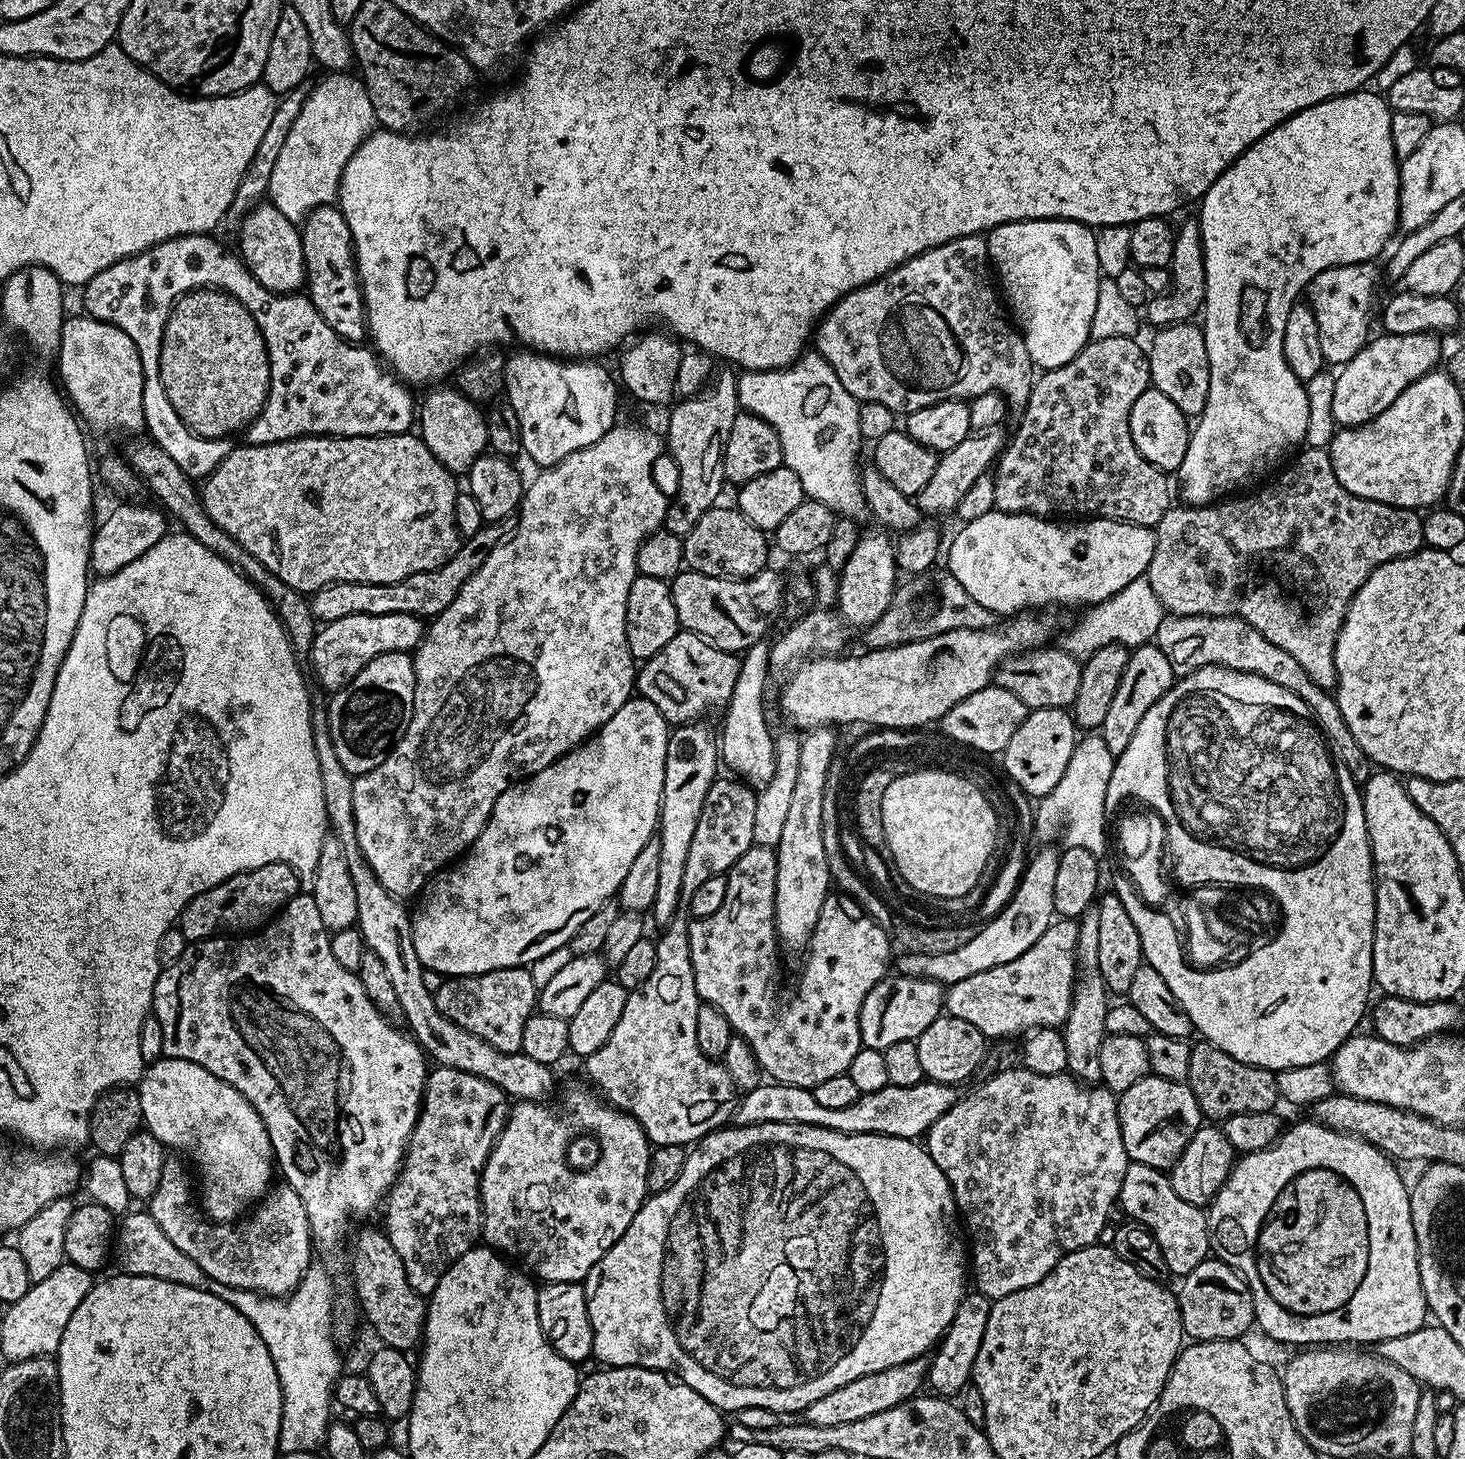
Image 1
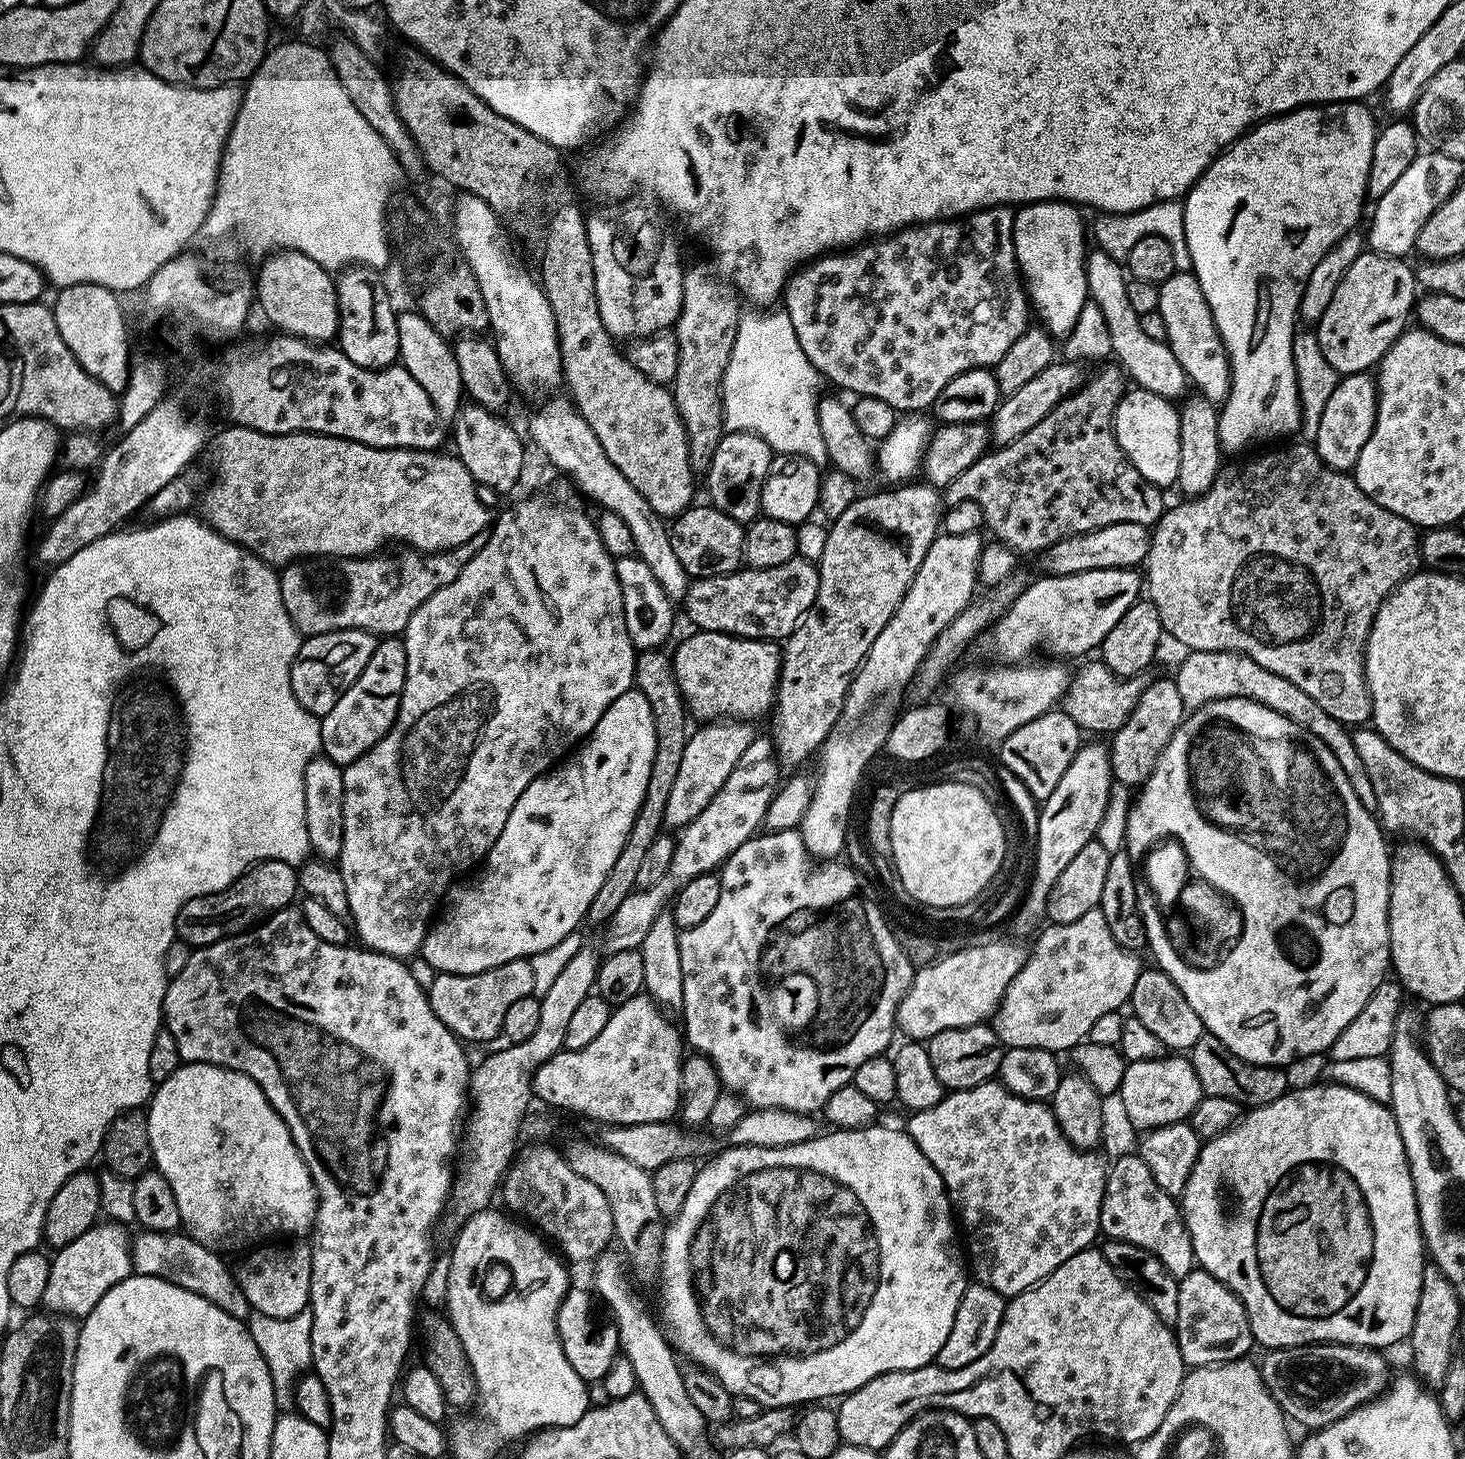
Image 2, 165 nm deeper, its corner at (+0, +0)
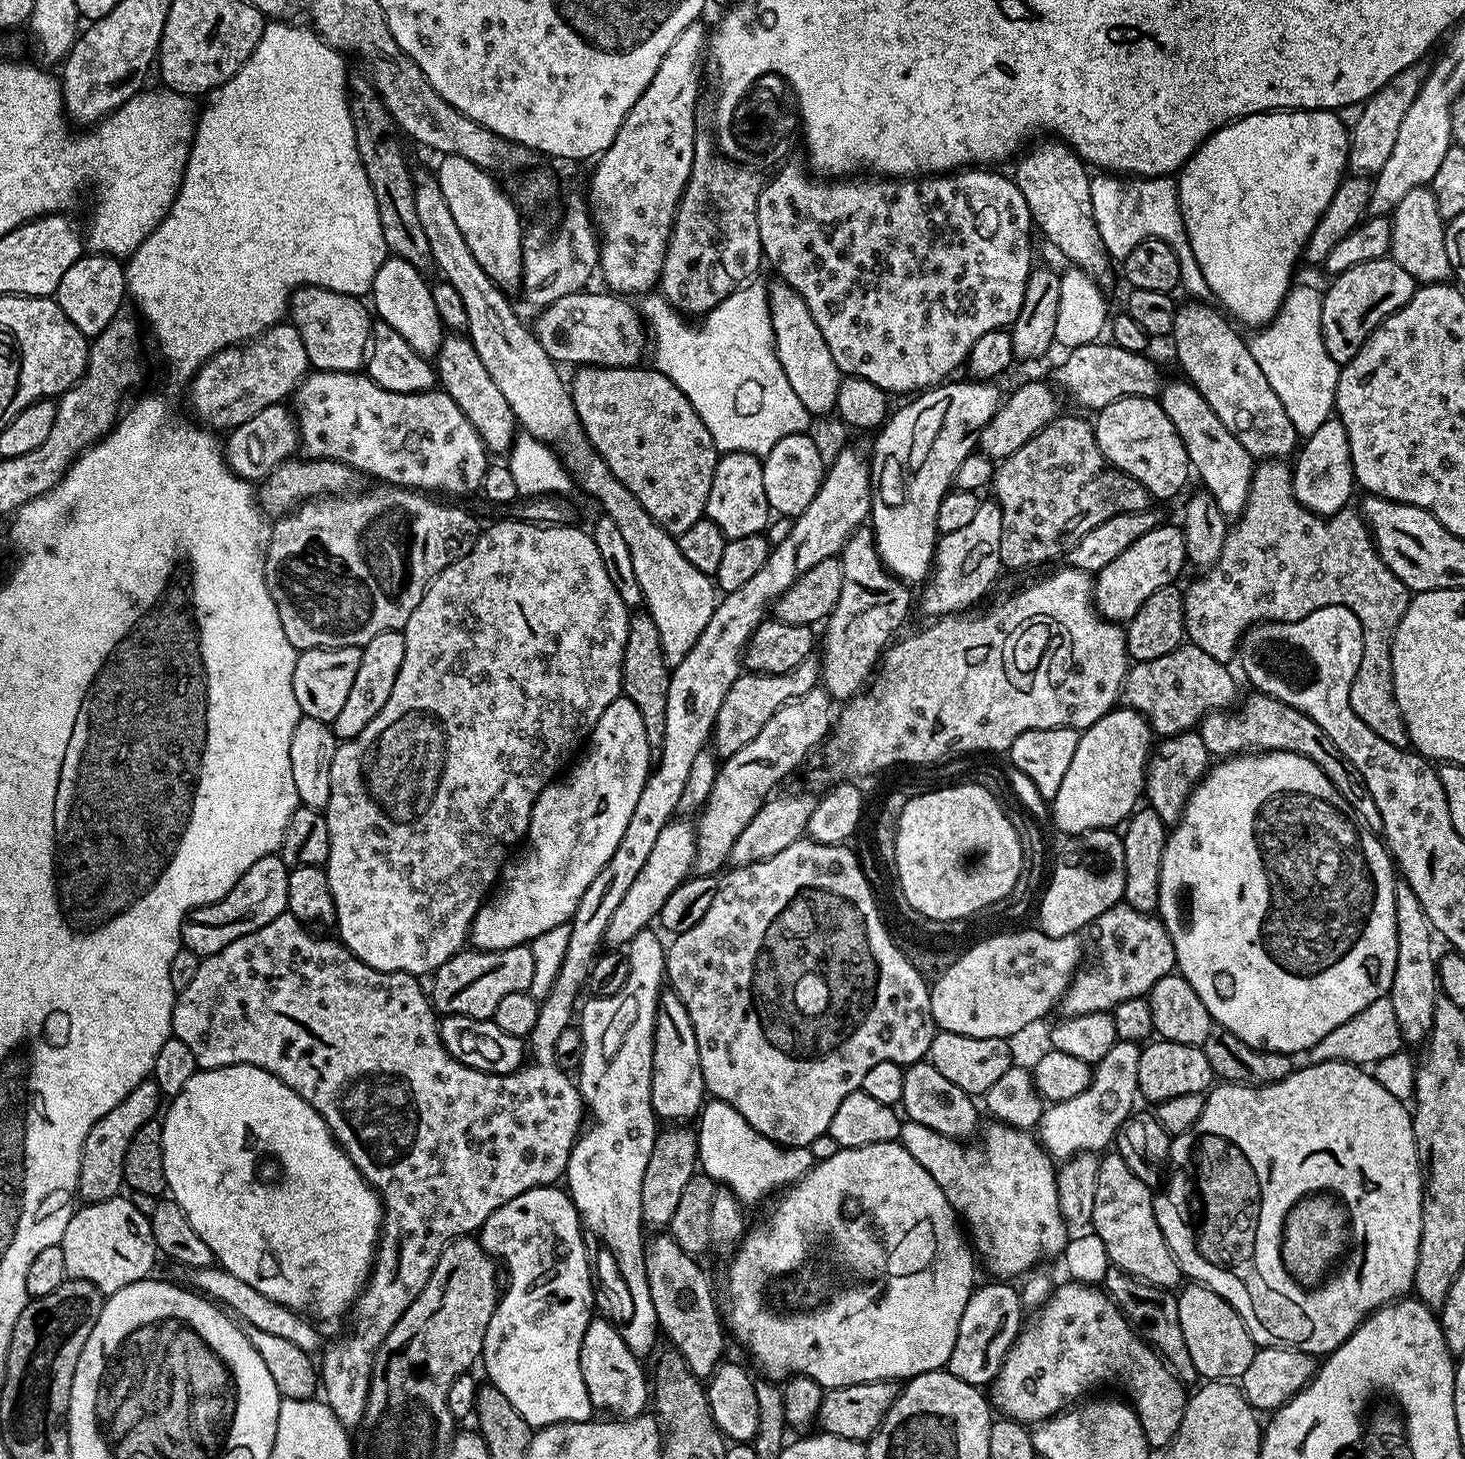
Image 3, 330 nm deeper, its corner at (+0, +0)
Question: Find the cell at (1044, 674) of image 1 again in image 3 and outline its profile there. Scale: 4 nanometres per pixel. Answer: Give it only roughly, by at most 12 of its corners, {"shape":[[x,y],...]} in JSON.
{"shape":[[1188,642],[1135,661],[1122,700],[1157,737],[1237,703],[1227,663]]}

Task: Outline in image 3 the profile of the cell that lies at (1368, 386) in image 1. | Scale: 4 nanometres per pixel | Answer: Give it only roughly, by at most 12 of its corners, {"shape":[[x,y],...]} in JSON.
{"shape":[[1339,418],[1303,441],[1292,485],[1302,506],[1326,517],[1354,489]]}

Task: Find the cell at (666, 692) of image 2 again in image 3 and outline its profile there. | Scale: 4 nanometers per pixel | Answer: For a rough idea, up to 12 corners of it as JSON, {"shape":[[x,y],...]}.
{"shape":[[647,611],[628,617],[622,692],[662,754],[670,665]]}

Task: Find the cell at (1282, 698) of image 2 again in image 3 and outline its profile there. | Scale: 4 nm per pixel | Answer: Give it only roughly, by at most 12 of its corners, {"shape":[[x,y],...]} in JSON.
{"shape":[[1263,694],[1198,725],[1213,757],[1293,752],[1382,829],[1358,766],[1306,714]]}

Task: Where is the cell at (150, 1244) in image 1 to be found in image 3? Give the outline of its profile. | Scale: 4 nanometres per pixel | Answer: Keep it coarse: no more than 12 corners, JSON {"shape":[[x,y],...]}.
{"shape":[[219,1266],[191,1271],[193,1289],[243,1323],[309,1354],[320,1336],[293,1309]]}

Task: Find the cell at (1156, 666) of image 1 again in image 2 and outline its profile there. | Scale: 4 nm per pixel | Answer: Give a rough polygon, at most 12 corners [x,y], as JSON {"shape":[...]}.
{"shape":[[1175,679],[1149,683],[1111,733],[1120,786],[1143,785],[1186,715]]}

